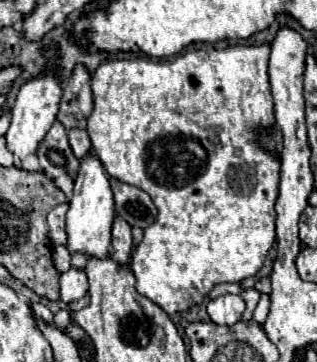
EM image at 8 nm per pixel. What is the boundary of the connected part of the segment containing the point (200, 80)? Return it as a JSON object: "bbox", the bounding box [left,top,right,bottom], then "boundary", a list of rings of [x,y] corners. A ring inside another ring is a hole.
{"bbox":[87,44,279,316],"boundary":[[[263,44],[255,48],[233,46],[225,50],[187,50],[171,62],[157,62],[143,56],[135,60],[105,60],[93,74],[93,84],[91,84],[93,112],[87,120],[87,132],[91,136],[93,150],[109,176],[141,188],[151,196],[151,200],[157,206],[157,218],[151,226],[147,226],[145,236],[135,246],[131,258],[131,270],[137,278],[137,292],[147,296],[157,306],[161,306],[169,316],[177,312],[185,312],[195,304],[201,304],[215,284],[241,282],[243,278],[255,276],[263,266],[269,248],[275,242],[275,200],[279,196],[279,162],[275,160],[273,154],[263,152],[255,144],[255,132],[253,132],[255,126],[271,126],[275,122],[267,64],[269,64],[269,46]]]}

